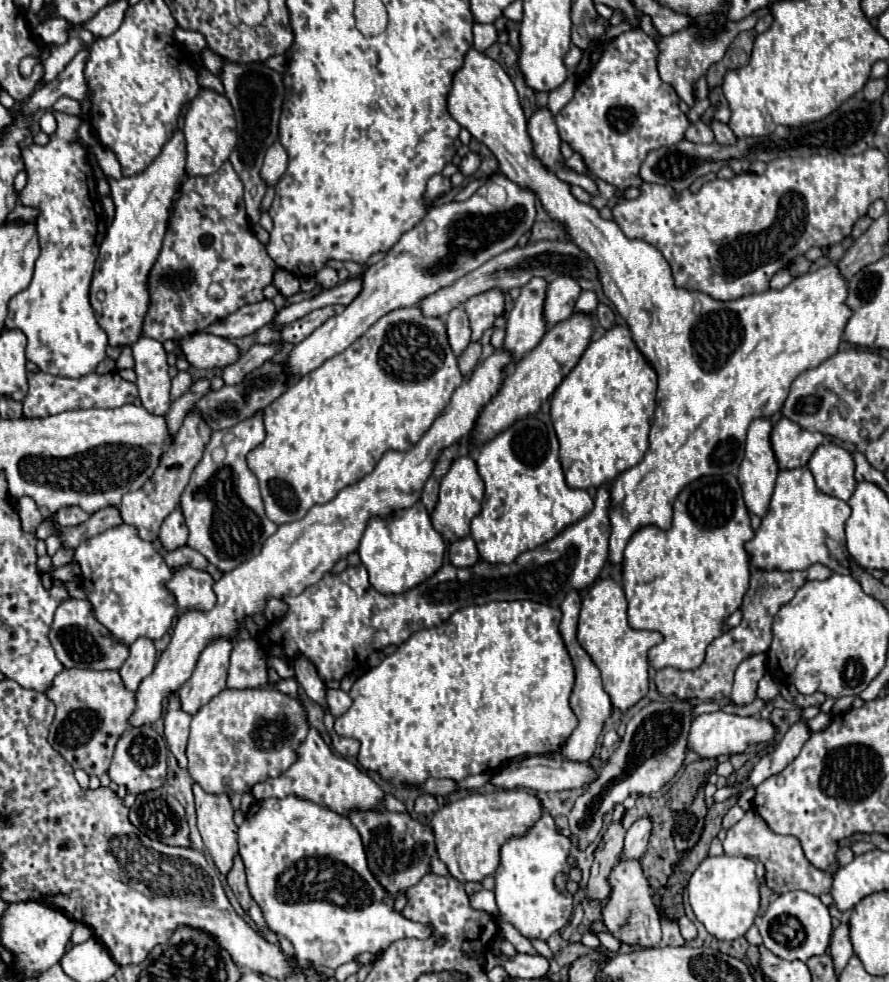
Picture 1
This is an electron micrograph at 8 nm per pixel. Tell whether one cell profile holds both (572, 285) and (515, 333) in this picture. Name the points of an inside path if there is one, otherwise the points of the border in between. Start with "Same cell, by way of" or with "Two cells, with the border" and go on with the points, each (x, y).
Two cells, with the border (549, 284), (546, 293), (546, 300), (544, 303), (544, 317), (546, 318), (546, 323), (549, 326)

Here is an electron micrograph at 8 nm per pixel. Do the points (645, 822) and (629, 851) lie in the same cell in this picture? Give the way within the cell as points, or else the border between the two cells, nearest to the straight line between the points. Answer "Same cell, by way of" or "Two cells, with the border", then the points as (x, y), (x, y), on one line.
Same cell, by way of (628, 845)

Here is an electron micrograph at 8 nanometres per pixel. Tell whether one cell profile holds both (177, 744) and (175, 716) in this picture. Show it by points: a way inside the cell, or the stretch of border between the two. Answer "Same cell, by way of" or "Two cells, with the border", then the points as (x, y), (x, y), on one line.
Same cell, by way of (171, 727)

